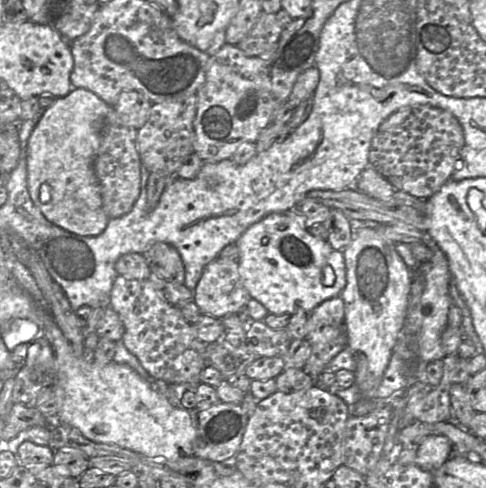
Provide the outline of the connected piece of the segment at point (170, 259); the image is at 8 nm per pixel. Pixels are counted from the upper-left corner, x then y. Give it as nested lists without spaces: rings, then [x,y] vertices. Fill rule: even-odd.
[[[157,242],[142,253],[152,273],[183,284],[185,268],[179,252],[170,244]]]

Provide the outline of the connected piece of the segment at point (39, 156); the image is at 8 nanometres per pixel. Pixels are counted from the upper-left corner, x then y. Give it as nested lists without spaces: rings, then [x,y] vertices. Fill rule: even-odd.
[[[72,88],[64,97],[57,97],[54,103],[45,109],[45,112],[39,123],[33,129],[27,150],[27,187],[34,205],[41,211],[44,217],[54,225],[79,236],[97,236],[101,234],[109,221],[108,216],[103,210],[102,195],[99,182],[94,171],[94,159],[97,155],[101,143],[101,134],[105,125],[105,119],[109,113],[109,105],[100,99],[93,92],[83,88]]]

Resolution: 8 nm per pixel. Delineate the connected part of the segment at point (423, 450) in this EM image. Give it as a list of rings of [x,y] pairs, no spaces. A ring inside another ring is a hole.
[[[429,435],[416,446],[415,464],[433,472],[452,456],[451,441],[444,435]]]

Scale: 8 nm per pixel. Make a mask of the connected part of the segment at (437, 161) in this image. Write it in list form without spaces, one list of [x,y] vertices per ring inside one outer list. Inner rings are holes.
[[[429,105],[405,107],[391,114],[380,125],[371,142],[369,166],[377,170],[396,190],[427,200],[450,180],[459,164],[463,145],[463,128],[449,111]]]

